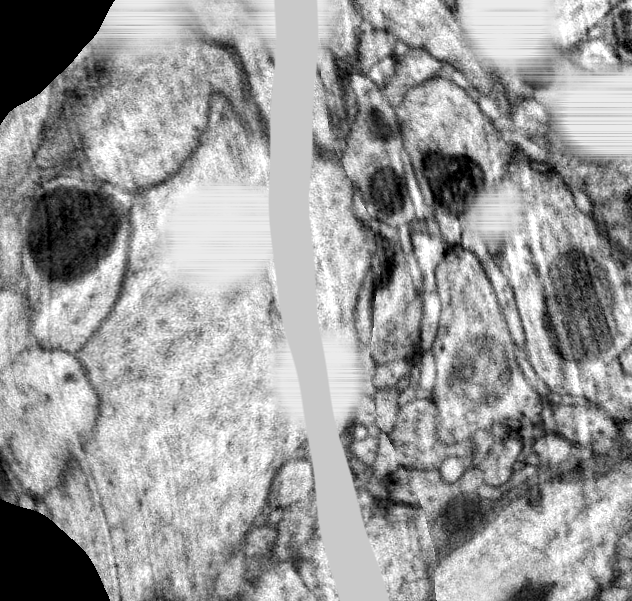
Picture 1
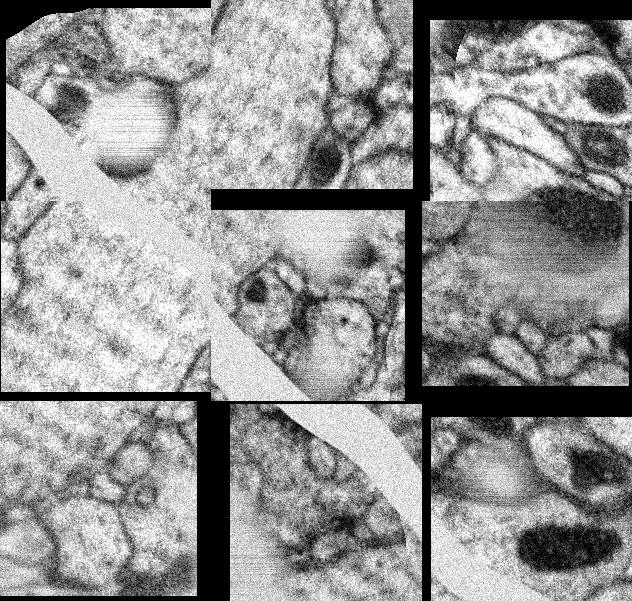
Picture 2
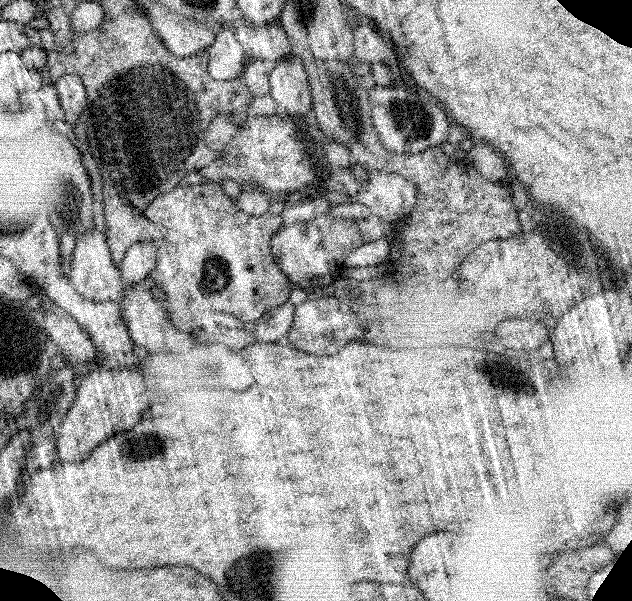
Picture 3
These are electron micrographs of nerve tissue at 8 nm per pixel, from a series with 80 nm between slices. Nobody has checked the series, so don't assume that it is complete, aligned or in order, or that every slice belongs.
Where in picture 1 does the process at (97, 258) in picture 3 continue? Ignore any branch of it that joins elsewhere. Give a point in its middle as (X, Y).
(595, 55)

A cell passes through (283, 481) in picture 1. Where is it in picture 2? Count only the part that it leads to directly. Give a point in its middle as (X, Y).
(128, 464)

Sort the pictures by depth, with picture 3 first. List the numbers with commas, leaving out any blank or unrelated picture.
3, 2, 1

